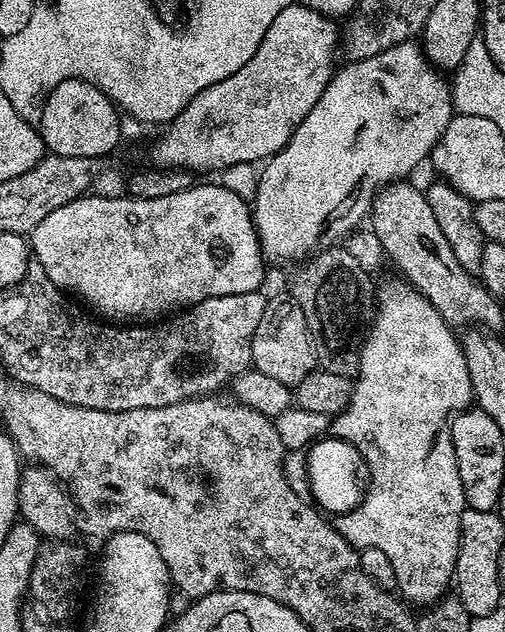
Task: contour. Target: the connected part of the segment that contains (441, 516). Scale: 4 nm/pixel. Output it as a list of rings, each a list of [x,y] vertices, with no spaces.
[[[402,279],[402,281],[395,282],[394,285],[383,286],[381,297],[375,309],[375,316],[371,321],[371,328],[368,330],[368,333],[370,332],[369,338],[366,339],[365,346],[361,349],[361,362],[357,365],[357,382],[355,380],[352,382],[349,400],[345,408],[336,414],[331,421],[332,436],[349,441],[365,457],[365,462],[368,465],[368,484],[360,503],[349,513],[338,516],[335,524],[339,535],[343,535],[343,539],[349,542],[350,545],[361,551],[378,549],[393,564],[393,569],[397,572],[398,587],[396,586],[396,588],[406,602],[412,603],[414,606],[417,604],[421,605],[420,607],[430,607],[437,604],[442,597],[450,592],[457,571],[457,556],[461,546],[461,514],[465,512],[467,506],[465,504],[463,479],[459,471],[455,447],[453,446],[451,418],[470,408],[471,402],[474,400],[473,383],[469,374],[467,359],[465,358],[465,347],[462,338],[457,338],[453,334],[456,333],[454,326],[445,322],[444,315],[429,302],[429,298],[420,289],[414,287],[408,280]]]

